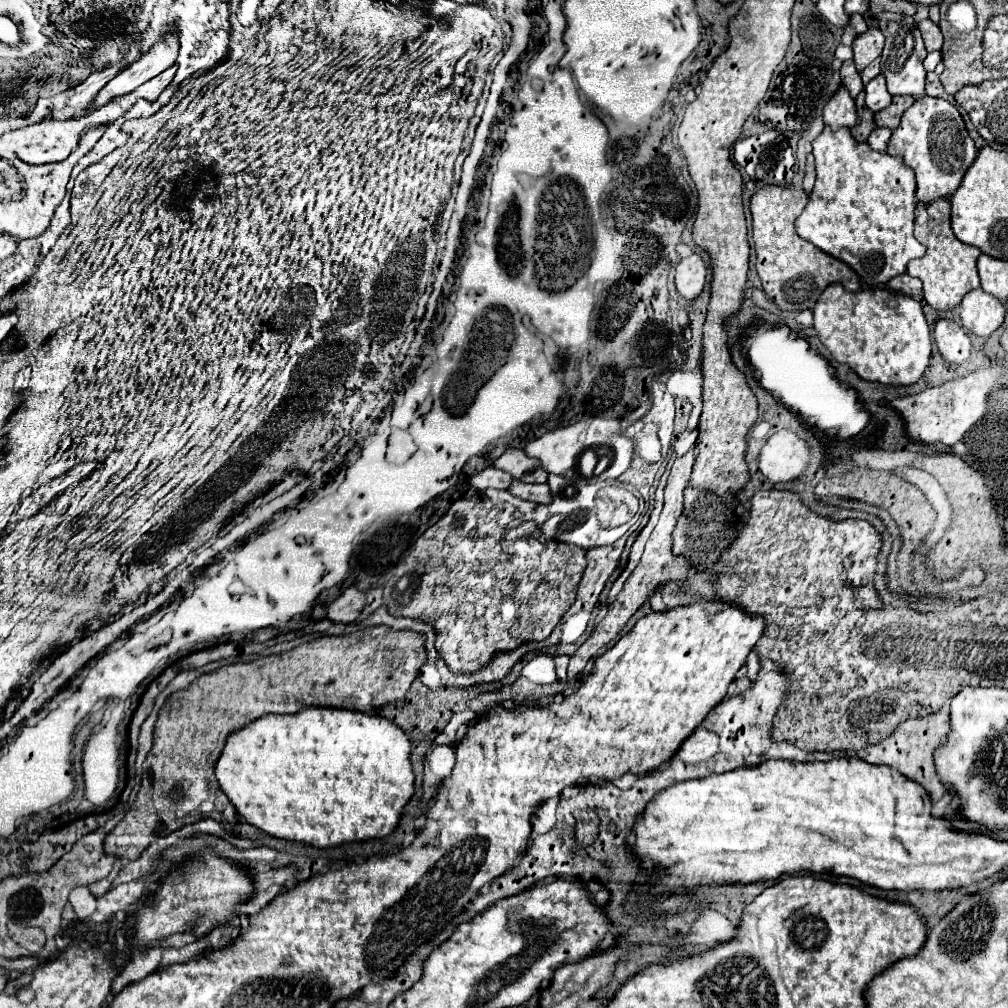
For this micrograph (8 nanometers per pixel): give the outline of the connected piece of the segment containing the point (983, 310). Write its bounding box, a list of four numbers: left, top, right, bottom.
[960,288,1006,338]

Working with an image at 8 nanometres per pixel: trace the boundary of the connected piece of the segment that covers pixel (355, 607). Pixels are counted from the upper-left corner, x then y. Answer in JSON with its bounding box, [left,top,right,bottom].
[328,586,366,624]

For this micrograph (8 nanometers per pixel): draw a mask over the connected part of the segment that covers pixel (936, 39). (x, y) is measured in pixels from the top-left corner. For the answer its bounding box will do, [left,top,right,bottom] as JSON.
[918,18,942,52]

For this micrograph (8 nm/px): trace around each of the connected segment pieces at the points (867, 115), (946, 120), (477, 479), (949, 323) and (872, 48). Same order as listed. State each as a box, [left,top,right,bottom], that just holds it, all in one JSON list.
[[852,94,876,142],[888,96,976,202],[470,466,512,490],[934,320,970,364],[852,28,884,72]]

